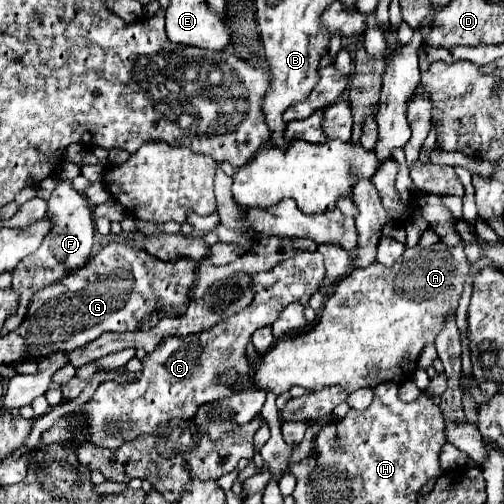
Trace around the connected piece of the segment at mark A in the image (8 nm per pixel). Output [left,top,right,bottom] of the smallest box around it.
[249,243,471,393]

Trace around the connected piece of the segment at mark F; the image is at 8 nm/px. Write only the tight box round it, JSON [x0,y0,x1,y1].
[5,181,95,331]

